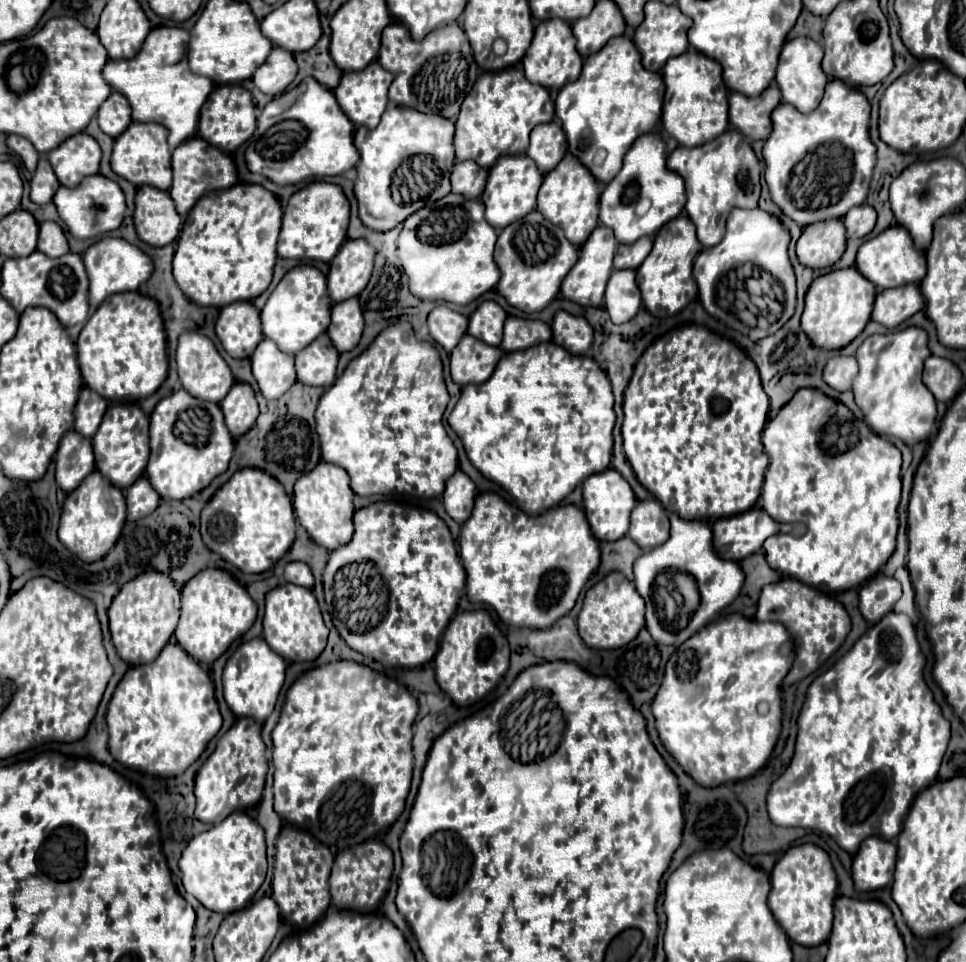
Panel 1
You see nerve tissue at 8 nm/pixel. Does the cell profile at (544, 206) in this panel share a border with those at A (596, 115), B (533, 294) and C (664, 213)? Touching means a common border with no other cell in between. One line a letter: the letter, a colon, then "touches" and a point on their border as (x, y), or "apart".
A: touches (586, 167)
B: touches (558, 226)
C: touches (598, 205)

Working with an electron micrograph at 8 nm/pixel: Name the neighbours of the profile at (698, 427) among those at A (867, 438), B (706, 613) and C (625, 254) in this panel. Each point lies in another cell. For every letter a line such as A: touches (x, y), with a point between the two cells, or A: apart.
A: touches (767, 464)
B: touches (688, 519)
C: apart

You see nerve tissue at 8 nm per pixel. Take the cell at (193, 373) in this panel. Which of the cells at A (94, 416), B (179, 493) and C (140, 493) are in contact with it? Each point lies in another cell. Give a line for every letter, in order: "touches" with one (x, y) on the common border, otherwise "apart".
A: apart
B: touches (198, 397)
C: apart

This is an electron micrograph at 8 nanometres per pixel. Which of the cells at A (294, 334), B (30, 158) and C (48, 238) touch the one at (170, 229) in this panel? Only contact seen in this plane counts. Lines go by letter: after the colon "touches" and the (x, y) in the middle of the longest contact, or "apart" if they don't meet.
A: apart
B: apart
C: apart

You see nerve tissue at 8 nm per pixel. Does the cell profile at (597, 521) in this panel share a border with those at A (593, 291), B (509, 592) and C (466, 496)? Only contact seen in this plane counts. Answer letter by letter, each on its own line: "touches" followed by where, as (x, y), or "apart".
A: apart
B: touches (588, 525)
C: apart

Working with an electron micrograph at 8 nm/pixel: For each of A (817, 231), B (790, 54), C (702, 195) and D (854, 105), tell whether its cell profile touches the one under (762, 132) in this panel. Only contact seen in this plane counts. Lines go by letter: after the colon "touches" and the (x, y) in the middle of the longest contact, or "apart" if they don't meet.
A: apart
B: touches (780, 90)
C: touches (741, 134)
D: touches (772, 122)

